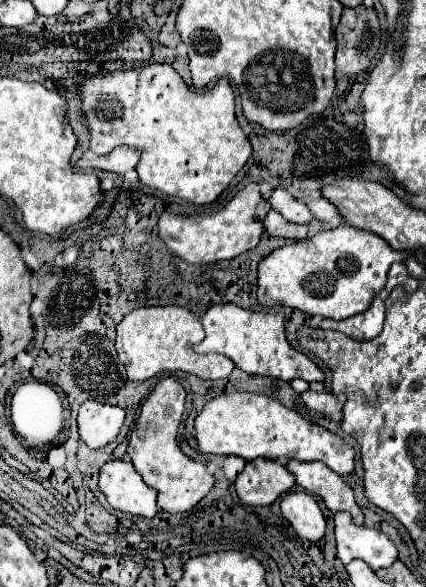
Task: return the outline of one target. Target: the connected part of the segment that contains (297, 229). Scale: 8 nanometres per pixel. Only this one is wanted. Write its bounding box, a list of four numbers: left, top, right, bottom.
[264,209,308,239]

